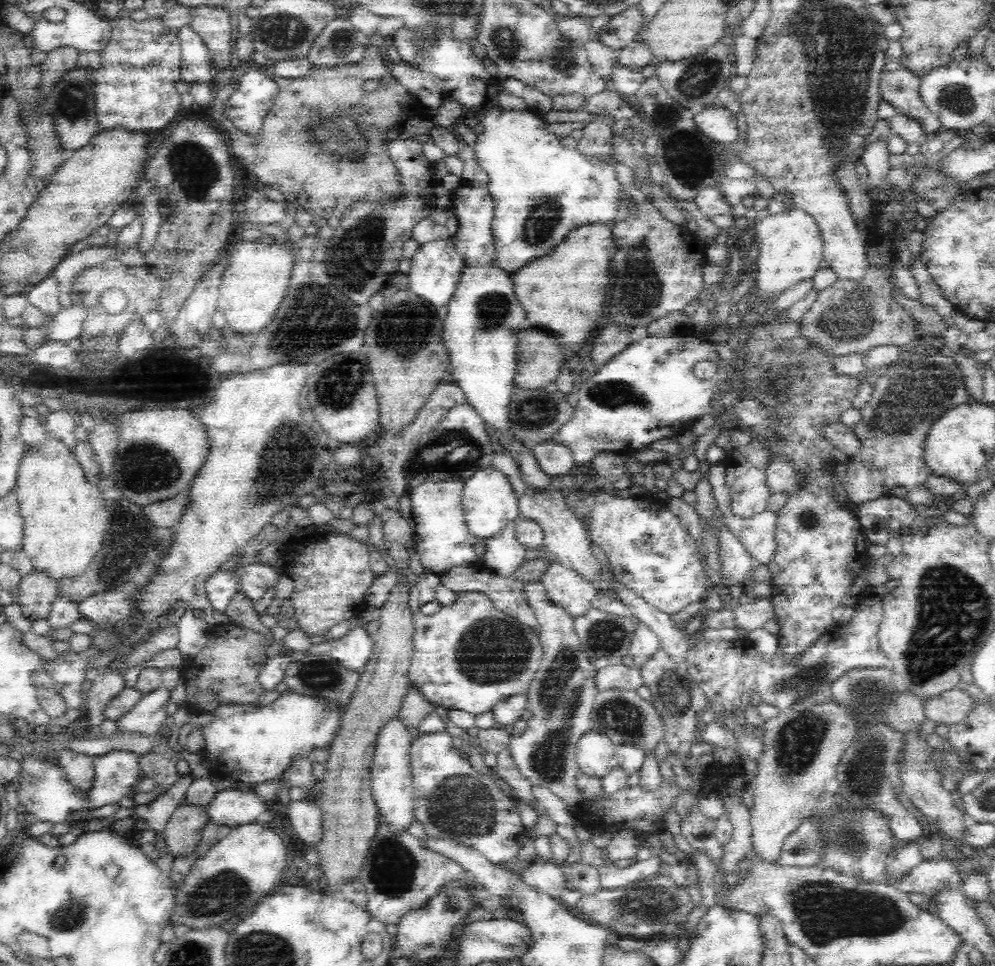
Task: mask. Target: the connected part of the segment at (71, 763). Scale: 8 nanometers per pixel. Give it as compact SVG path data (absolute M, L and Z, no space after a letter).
M70 749L61 750L57 754L56 762L64 771L67 781L83 798L90 796L94 786L94 758L73 752Z

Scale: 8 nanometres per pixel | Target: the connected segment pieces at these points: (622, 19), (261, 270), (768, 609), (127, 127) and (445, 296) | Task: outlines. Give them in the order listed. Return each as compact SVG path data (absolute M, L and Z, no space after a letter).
M636 5L630 6L622 14L611 18L601 32L598 40L614 50L626 48L634 40L634 35L642 28L642 15Z
M234 237L226 270L219 284L217 312L224 314L226 329L240 334L260 332L278 310L292 272L293 251L284 244L265 244L260 239L244 242Z
M769 598L758 599L750 605L739 602L731 612L735 615L738 627L748 632L762 629L766 622L776 619L774 605Z
M115 16L114 20L108 20L110 29L112 32L110 34L110 40L106 44L106 48L100 52L100 68L87 69L86 72L87 80L93 85L93 99L95 119L98 122L98 127L100 131L112 131L113 129L124 129L124 131L145 133L148 130L162 130L166 128L170 121L176 119L176 115L181 110L180 102L182 102L182 94L176 90L176 82L181 79L181 46L178 37L174 34L170 34L169 29L164 26L164 18L162 16L152 16L152 18L146 18L142 22L136 22L132 20L131 16Z
M438 239L419 244L418 250L411 258L408 272L409 289L436 308L447 306L454 294L458 279L462 276L464 264L464 259L458 253L452 239Z

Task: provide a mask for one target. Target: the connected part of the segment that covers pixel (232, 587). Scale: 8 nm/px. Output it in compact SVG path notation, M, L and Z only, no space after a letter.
M238 568L217 570L206 580L205 589L212 610L225 614L232 597L239 590Z

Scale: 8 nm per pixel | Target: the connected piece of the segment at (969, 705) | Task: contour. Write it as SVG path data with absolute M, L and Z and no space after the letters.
M954 687L924 703L926 718L938 722L939 726L952 726L972 712L974 702L968 692Z

